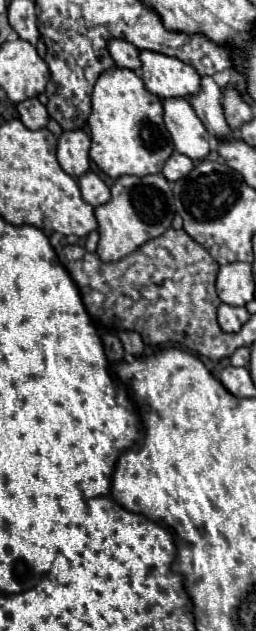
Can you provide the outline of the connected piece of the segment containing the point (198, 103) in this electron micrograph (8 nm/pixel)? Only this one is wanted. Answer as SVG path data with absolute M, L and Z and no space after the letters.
M201 77L201 89L195 95L189 95L189 103L209 135L217 139L221 139L221 135L229 135L231 129L221 111L221 87L213 81L213 77Z

